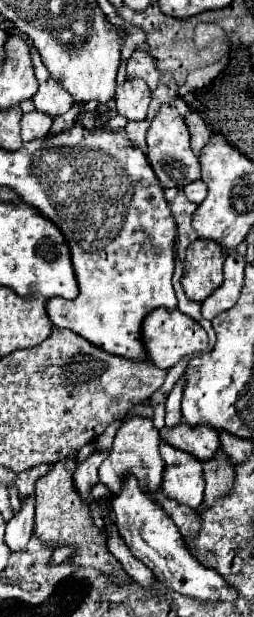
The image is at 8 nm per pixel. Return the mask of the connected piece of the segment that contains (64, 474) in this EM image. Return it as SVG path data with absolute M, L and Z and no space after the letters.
M74 455L68 461L54 463L52 471L36 481L36 493L34 493L36 527L34 527L34 533L38 535L40 541L44 541L52 547L66 547L66 545L74 547L74 553L72 553L72 557L66 559L66 563L98 569L110 581L120 583L120 579L126 579L124 569L118 563L118 559L114 559L114 555L108 551L106 537L102 535L102 531L92 523L88 503L80 499L80 495L76 493L76 489L72 485L72 473L74 473Z

